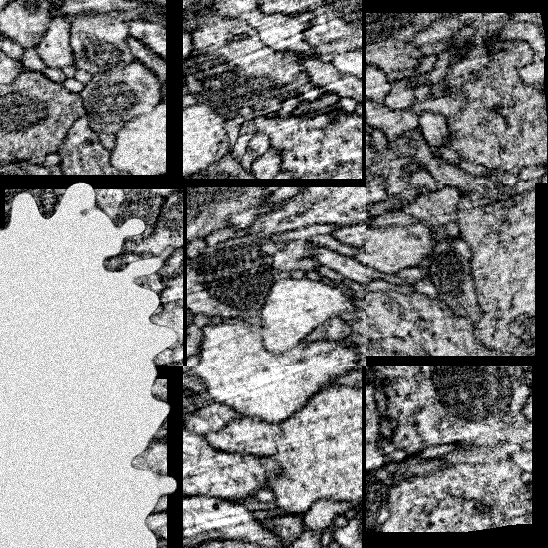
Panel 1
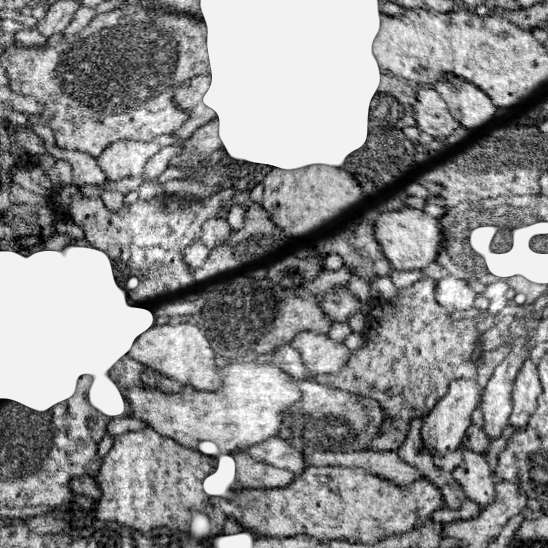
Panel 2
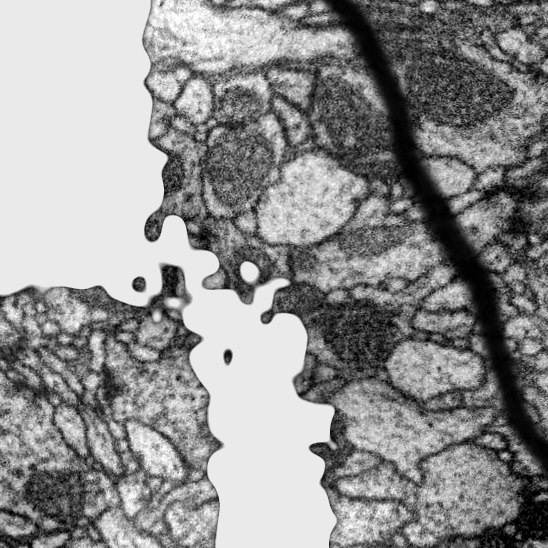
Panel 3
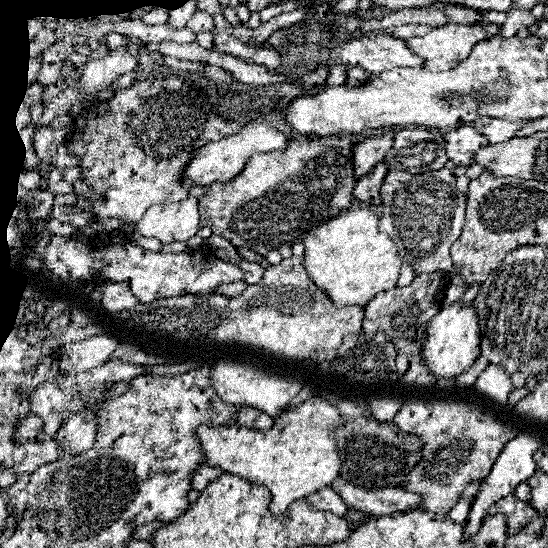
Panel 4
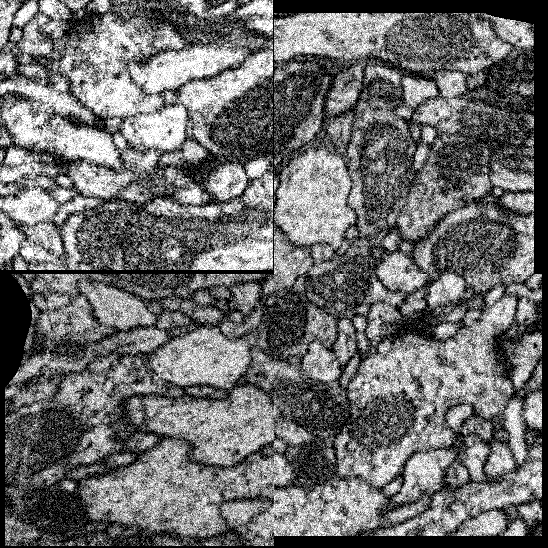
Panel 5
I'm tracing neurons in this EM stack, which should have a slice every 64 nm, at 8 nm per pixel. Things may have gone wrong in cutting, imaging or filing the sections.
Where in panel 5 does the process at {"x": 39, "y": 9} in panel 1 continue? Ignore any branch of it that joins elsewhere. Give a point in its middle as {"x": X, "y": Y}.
{"x": 449, "y": 84}

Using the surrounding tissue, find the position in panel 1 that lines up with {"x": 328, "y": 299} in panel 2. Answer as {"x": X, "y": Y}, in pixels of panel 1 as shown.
{"x": 160, "y": 285}

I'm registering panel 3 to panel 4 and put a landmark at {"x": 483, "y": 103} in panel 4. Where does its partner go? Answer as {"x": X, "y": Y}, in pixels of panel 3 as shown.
{"x": 185, "y": 55}

